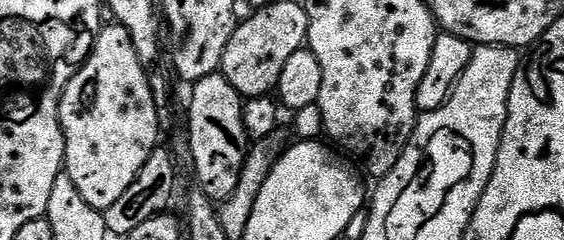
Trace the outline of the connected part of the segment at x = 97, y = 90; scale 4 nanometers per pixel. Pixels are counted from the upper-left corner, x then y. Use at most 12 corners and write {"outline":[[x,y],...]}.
{"outline":[[121,24],[65,87],[64,175],[103,214],[163,135]]}

